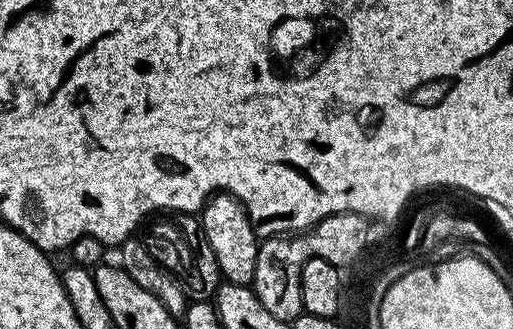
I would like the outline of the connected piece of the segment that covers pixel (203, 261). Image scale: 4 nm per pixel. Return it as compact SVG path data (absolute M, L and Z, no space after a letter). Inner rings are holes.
M165 214L160 218L150 219L144 225L144 232L143 243L150 252L151 258L157 260L158 264L177 281L182 293L190 301L209 300L221 287L223 279L220 268L216 264L211 246L205 241L196 215ZM161 218L162 220L157 220Z

